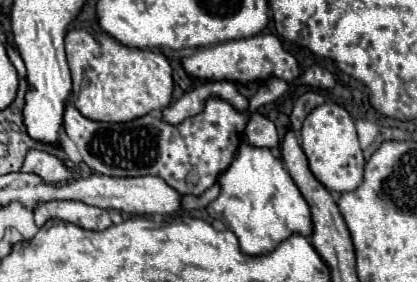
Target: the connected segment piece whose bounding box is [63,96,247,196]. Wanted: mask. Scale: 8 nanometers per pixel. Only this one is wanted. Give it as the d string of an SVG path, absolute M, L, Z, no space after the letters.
M217 96L207 98L201 114L185 118L181 124L169 124L153 114L141 116L127 124L95 122L79 114L73 106L65 108L63 126L75 142L83 162L103 176L159 176L179 194L201 196L213 186L219 174L231 164L237 146L243 140L247 114L237 112L233 104Z

